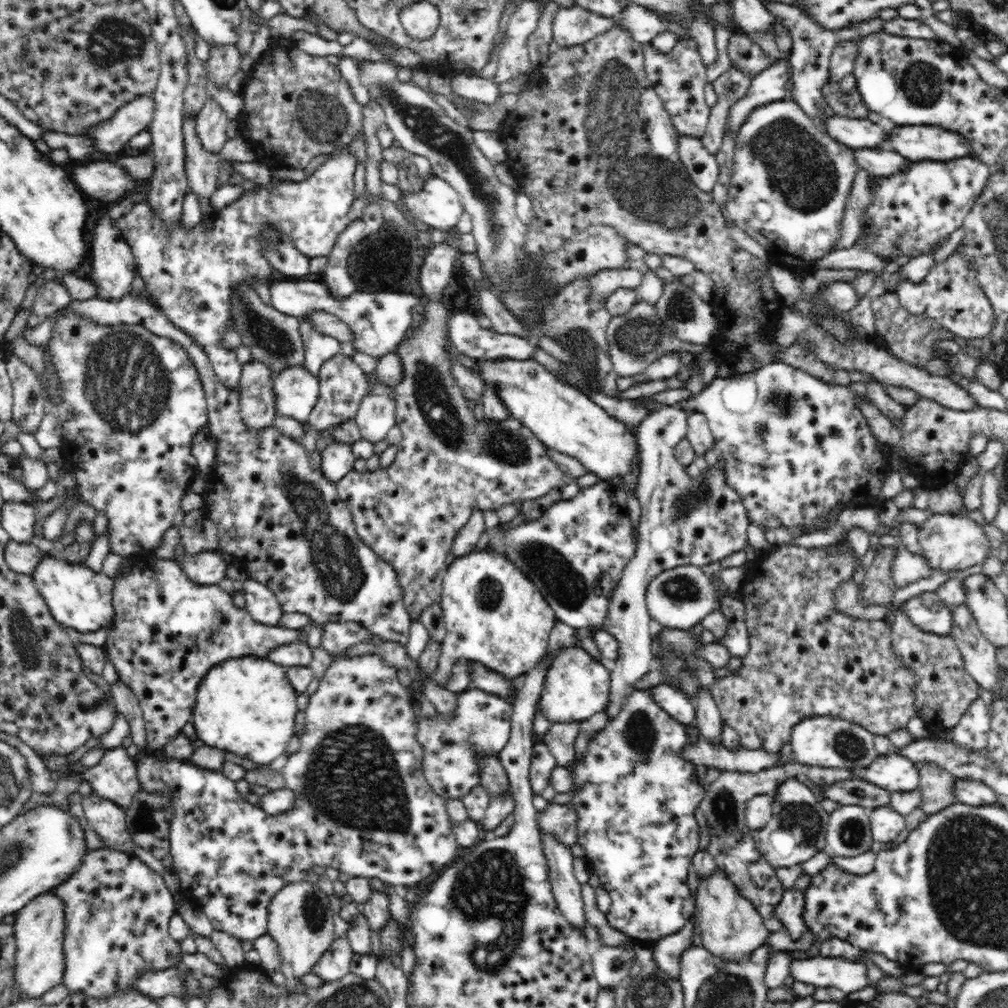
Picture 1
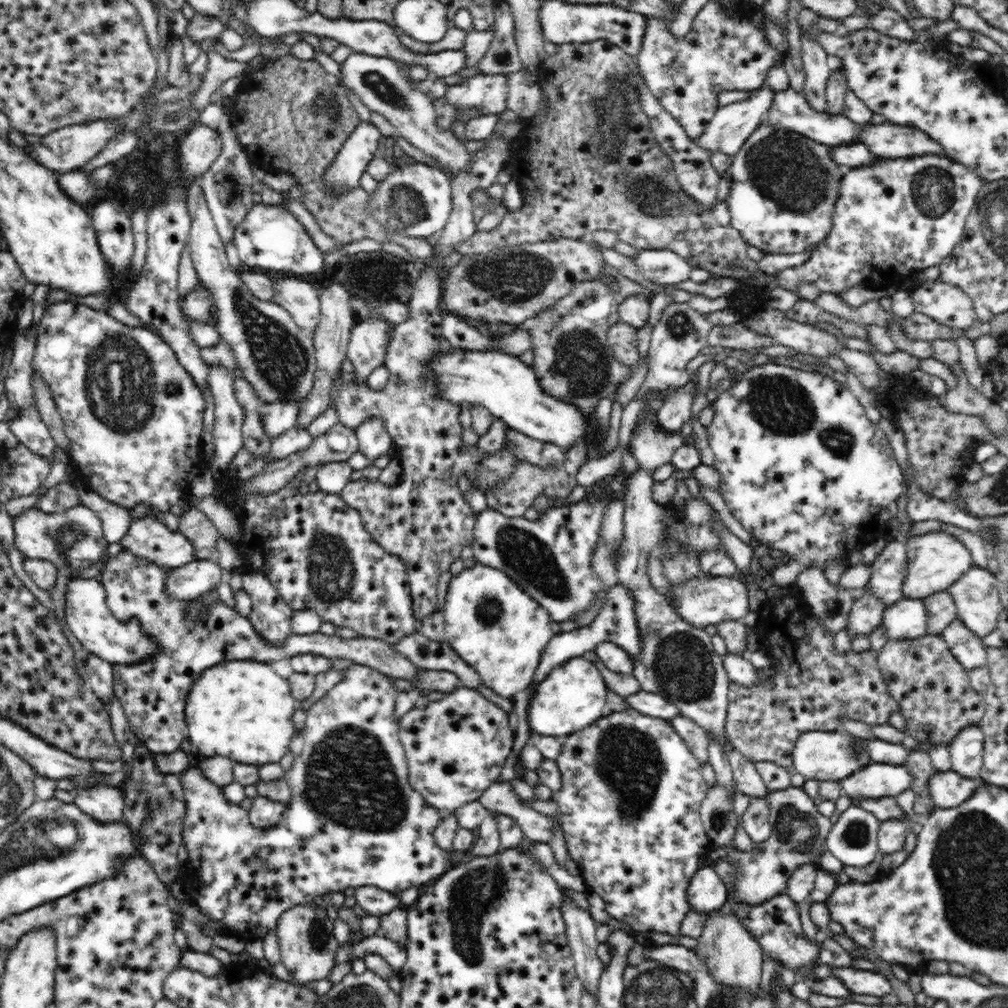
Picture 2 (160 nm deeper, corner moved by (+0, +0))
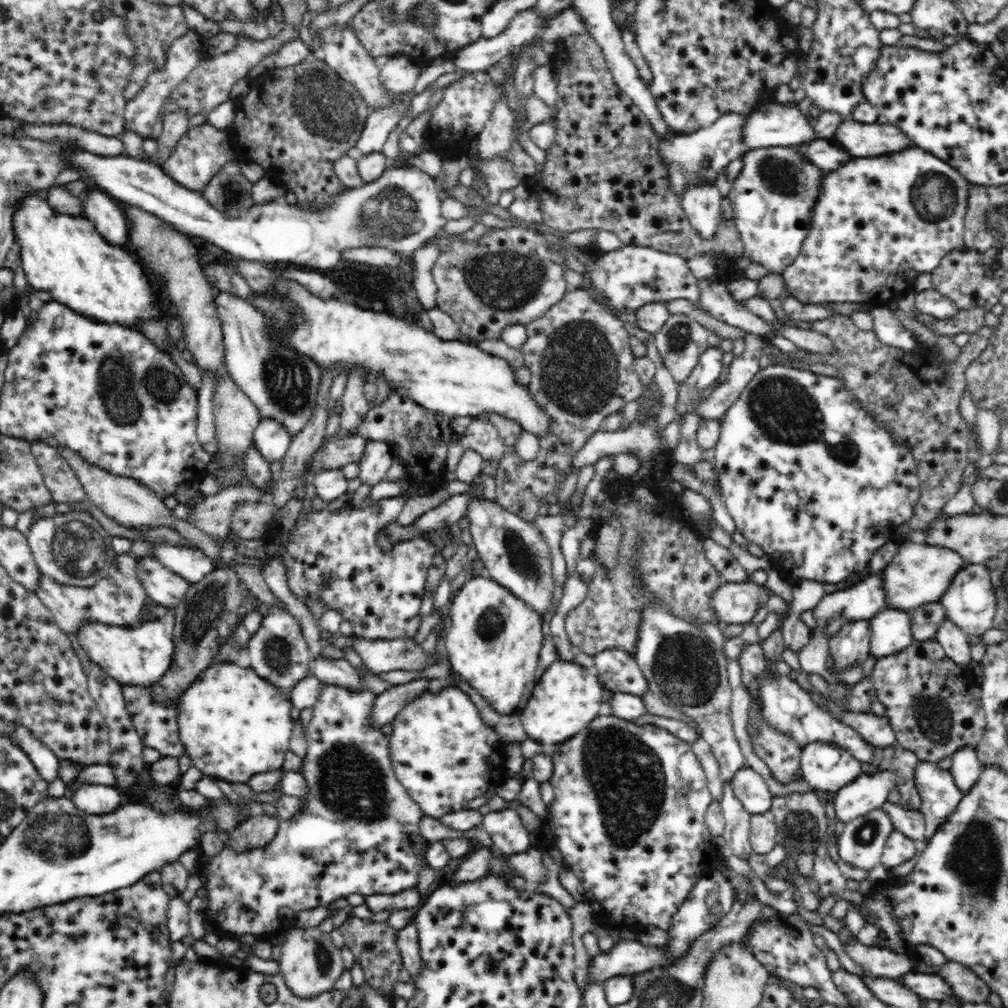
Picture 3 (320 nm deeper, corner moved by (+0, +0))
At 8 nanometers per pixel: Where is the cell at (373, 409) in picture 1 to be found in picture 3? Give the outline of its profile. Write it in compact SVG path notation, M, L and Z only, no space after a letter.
M366 439L366 450L359 460L361 482L368 486L380 484L385 480L394 457L394 450L389 443Z

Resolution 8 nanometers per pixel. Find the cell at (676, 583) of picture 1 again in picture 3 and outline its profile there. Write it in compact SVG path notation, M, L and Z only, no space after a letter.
M748 580L744 583L724 582L710 598L710 607L720 624L749 623L758 608L767 606L770 590Z

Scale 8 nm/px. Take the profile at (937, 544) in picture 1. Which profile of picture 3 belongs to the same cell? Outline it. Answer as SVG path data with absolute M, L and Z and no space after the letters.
M921 539L901 541L898 552L881 574L887 608L911 612L922 604L939 602L952 579L965 565L962 557L949 548L930 546Z

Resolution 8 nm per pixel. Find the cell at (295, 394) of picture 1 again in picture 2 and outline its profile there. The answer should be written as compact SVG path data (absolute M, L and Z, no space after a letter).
M280 400L280 402L263 404L259 408L264 432L271 440L295 426L301 402L302 400L300 402Z

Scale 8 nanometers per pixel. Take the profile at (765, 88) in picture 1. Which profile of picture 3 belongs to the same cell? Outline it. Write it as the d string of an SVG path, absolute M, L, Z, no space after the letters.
M728 112L720 116L714 124L696 130L687 135L670 135L659 141L659 157L668 171L668 183L672 191L682 197L691 185L714 185L719 175L738 157L742 157L747 148L742 142L742 127L748 116Z

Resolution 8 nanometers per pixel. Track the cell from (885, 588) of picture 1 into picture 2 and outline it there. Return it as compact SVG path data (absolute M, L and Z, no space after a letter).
M866 585L853 602L847 622L849 635L854 637L858 634L872 634L881 626L881 618L886 607L887 604L875 598Z

